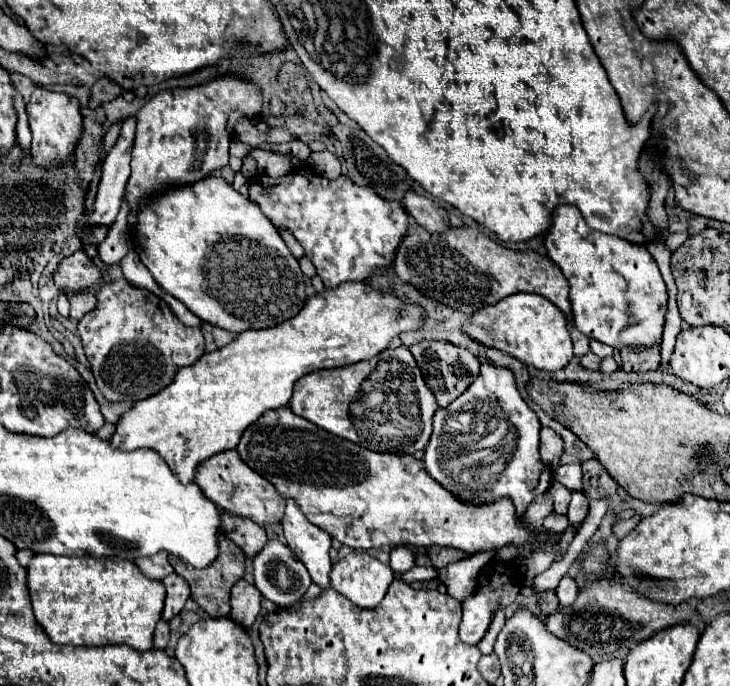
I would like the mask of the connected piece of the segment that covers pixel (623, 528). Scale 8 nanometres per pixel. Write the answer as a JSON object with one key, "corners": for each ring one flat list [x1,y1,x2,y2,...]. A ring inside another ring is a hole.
{"corners":[[634,515,632,519,626,519,626,521,616,521,616,525,612,527,612,533,622,539,626,533,630,533,630,531,634,529,634,525,636,525,638,521,640,521,640,515]]}

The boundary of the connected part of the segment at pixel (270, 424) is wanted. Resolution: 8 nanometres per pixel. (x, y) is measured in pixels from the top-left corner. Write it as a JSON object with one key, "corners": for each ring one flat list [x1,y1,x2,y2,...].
{"corners":[[290,407,266,411,242,433,236,451,252,471,268,479,282,497,294,499,314,525,326,529,326,533,336,537,342,545,352,549,382,549,404,543,414,547,444,545,478,553,438,571,438,579,446,585,448,595,458,601,474,593,478,571,492,557,480,551,496,551,510,543,530,551,546,547,546,535,538,541,520,525,520,519,514,517,512,501,482,505,482,509,462,505,454,501,454,497,422,469,422,461,412,455,368,451,318,429,314,423,294,415]]}

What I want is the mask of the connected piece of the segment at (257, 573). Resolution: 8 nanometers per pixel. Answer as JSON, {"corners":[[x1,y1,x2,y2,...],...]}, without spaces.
{"corners":[[268,541,266,547,260,551,258,559,254,559,254,583,266,599,270,599,278,607,290,607,308,591,312,579,308,575,308,569,304,567,304,563,294,557,294,553,290,551,288,545,280,543,280,541]]}

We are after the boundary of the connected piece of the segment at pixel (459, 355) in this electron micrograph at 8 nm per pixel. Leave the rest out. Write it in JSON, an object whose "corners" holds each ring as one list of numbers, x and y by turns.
{"corners":[[422,341,418,345,412,345,410,351,424,375,426,385,434,393,440,407,446,407,460,393,464,393,480,373,480,361,474,359,474,355,470,351,456,347,452,343,446,343,446,341]]}

